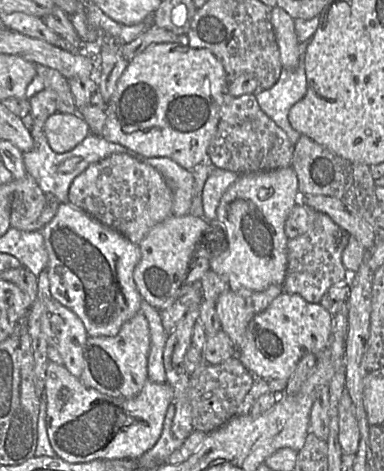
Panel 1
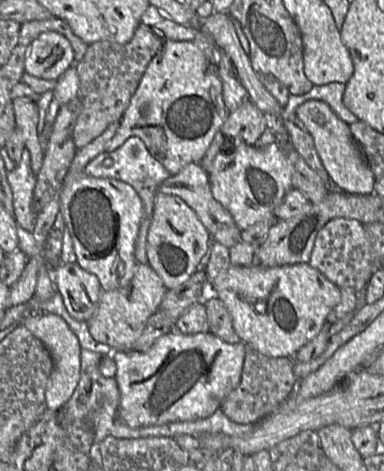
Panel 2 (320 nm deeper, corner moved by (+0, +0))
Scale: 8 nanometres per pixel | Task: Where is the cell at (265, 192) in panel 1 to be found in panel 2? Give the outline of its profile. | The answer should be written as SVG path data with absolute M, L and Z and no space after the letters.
M231 138L212 162L209 183L214 199L231 214L237 227L244 230L260 221L277 220L273 211L292 187L291 166L276 142L255 147L240 138Z

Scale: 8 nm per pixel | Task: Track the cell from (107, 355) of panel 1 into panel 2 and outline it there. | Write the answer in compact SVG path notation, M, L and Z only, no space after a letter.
M135 264L130 283L113 291L102 291L98 307L88 321L93 339L109 346L113 351L133 351L132 345L141 334L147 320L159 308L168 290L157 273L147 264Z

